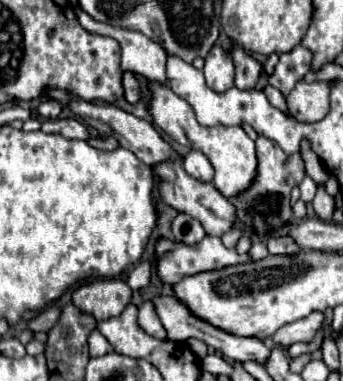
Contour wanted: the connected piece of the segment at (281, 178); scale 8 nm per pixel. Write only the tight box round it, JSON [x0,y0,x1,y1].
[221,136,305,248]

